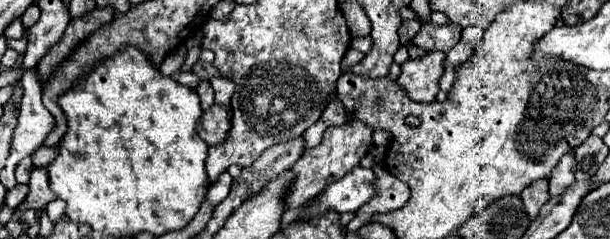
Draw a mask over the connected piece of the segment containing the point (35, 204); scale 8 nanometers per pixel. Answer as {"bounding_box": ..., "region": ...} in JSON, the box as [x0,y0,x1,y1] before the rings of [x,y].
{"bounding_box":[18,169,56,211],"region":[[[34,169],[32,175],[30,175],[28,187],[30,187],[30,193],[28,193],[28,197],[24,199],[24,203],[18,209],[36,209],[36,211],[40,211],[50,201],[56,199],[56,193],[50,191],[50,187],[48,187],[46,169]]]}

